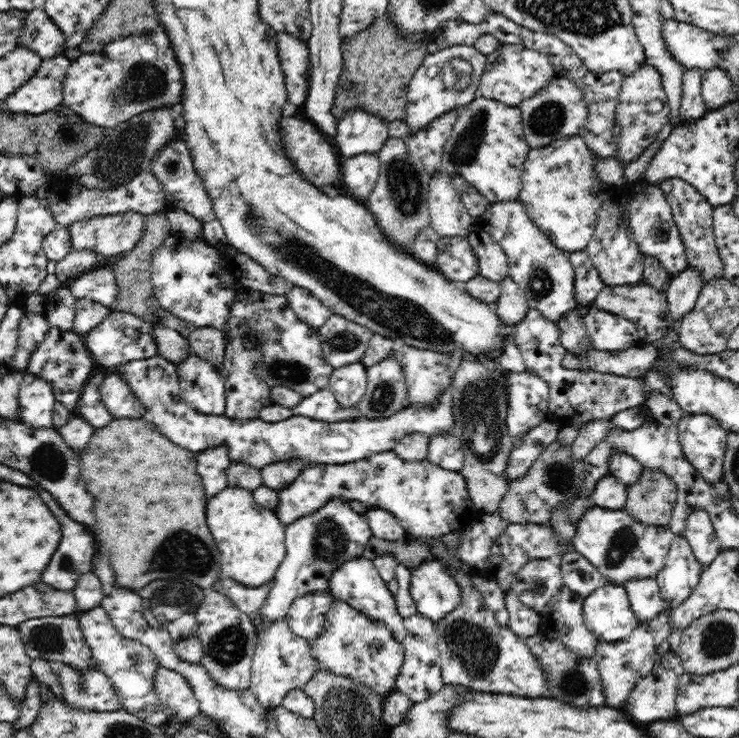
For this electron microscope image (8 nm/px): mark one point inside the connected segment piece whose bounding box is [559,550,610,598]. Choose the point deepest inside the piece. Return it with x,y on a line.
579,575

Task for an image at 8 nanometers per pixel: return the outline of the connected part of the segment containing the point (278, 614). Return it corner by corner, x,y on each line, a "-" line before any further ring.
340,499
328,502
322,509
309,517
302,517
286,525
286,557
280,564
272,580
270,592
260,609
262,623
271,623
285,619
288,608
298,596
304,593
328,590
330,574
344,562
363,557
366,542
373,537
370,526
352,511
348,501

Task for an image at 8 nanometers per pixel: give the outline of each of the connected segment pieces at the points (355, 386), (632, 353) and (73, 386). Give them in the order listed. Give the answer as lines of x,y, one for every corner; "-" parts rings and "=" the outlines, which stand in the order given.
362,361
334,369
328,389
334,393
340,407
356,407
367,387
366,366
=
644,343
625,351
608,352
592,347
581,355
565,353
562,365
568,369
590,368
604,374
642,378
657,359
658,350
652,344
=
51,326
45,339
32,353
24,372
35,374
46,382
50,382
55,399
62,401
66,408
75,414
83,388
92,375
92,368
94,368
94,359
85,345
84,336
73,330
62,331

